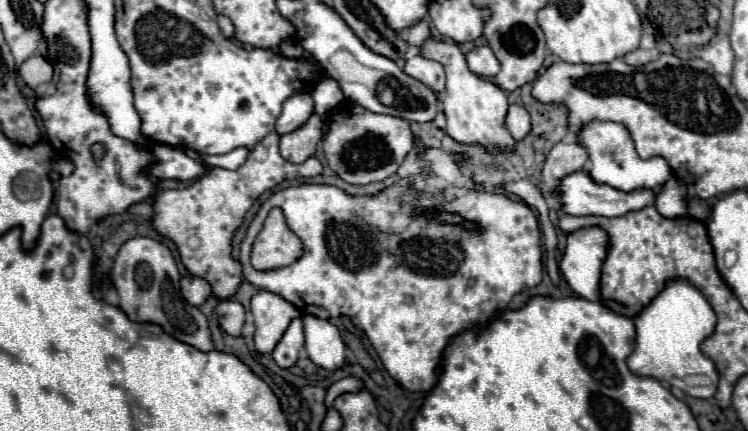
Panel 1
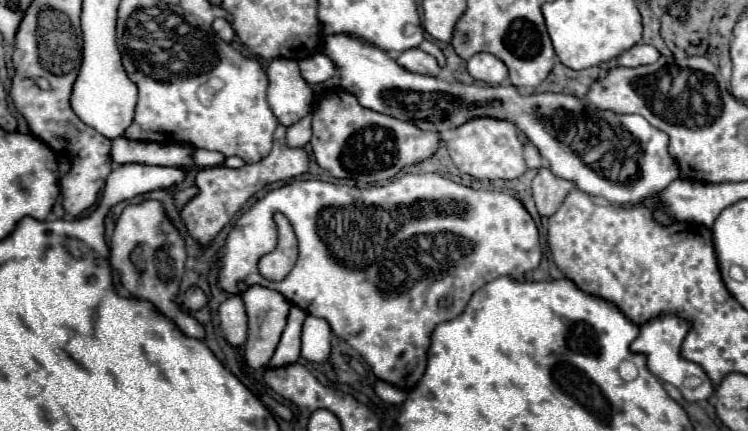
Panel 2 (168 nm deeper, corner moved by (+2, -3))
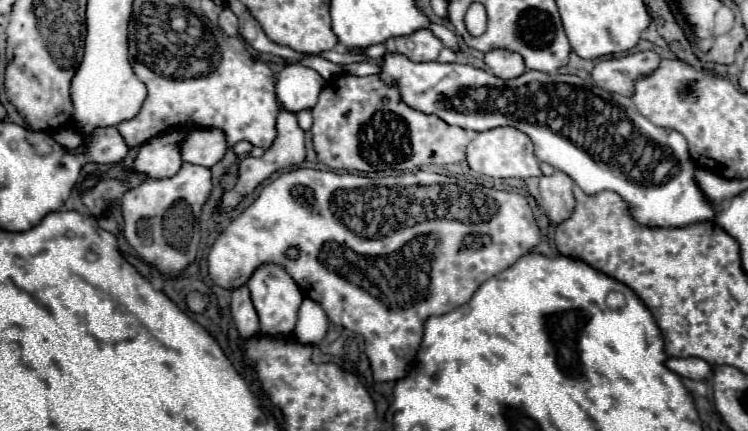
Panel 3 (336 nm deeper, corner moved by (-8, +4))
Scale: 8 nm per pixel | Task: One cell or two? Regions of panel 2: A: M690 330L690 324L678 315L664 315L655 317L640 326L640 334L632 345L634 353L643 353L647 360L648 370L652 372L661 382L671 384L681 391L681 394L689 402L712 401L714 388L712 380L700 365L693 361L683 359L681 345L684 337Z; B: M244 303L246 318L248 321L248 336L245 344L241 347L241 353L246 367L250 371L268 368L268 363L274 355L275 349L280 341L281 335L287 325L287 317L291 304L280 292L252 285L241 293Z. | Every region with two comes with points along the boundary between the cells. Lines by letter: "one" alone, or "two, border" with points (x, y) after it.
A: one
B: one

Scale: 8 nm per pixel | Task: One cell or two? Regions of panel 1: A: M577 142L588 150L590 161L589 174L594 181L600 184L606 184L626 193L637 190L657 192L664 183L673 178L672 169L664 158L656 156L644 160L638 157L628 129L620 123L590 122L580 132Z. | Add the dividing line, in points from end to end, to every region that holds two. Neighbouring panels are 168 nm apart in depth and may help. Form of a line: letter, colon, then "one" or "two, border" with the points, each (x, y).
A: one

